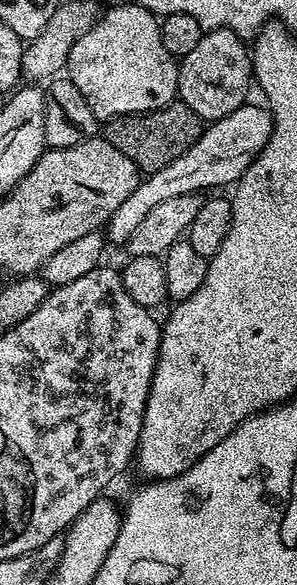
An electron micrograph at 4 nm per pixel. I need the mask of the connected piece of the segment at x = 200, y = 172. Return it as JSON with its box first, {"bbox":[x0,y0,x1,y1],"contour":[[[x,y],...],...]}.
{"bbox":[103,105,273,245],"contour":[[[246,105],[227,113],[221,119],[212,120],[202,130],[195,145],[187,149],[187,153],[175,157],[171,165],[163,165],[163,169],[148,172],[138,182],[131,197],[127,197],[127,201],[123,201],[119,209],[115,209],[115,213],[105,224],[103,234],[106,240],[110,244],[124,245],[131,237],[131,233],[135,233],[135,228],[147,217],[147,213],[151,213],[155,205],[160,205],[162,201],[168,201],[171,197],[209,193],[205,191],[211,190],[212,187],[236,184],[241,174],[253,164],[255,157],[267,145],[272,128],[273,115],[265,105],[261,107]]]}

